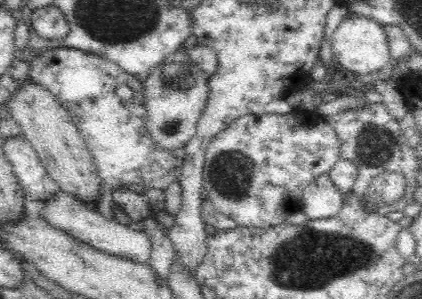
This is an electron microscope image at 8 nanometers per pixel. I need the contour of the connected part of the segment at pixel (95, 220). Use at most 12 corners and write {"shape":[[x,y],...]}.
{"shape":[[58,192],[39,215],[101,252],[141,264],[144,231]]}

